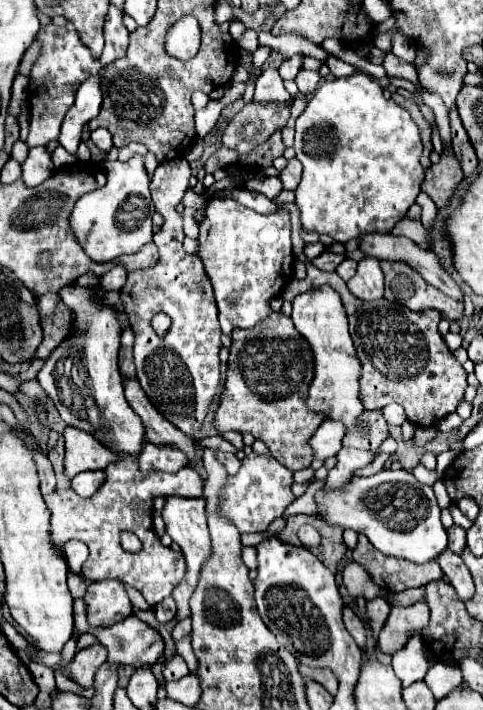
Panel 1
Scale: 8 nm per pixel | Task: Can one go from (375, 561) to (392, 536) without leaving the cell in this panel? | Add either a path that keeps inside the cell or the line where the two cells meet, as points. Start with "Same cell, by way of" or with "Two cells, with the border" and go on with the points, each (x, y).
Two cells, with the border (359, 534), (366, 535), (370, 543), (384, 555), (407, 559), (415, 564), (428, 564), (437, 561)

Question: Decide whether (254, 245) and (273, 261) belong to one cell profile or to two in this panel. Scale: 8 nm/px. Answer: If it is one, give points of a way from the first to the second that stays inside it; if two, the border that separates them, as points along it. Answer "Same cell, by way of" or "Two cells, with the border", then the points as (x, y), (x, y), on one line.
Same cell, by way of (267, 250)

